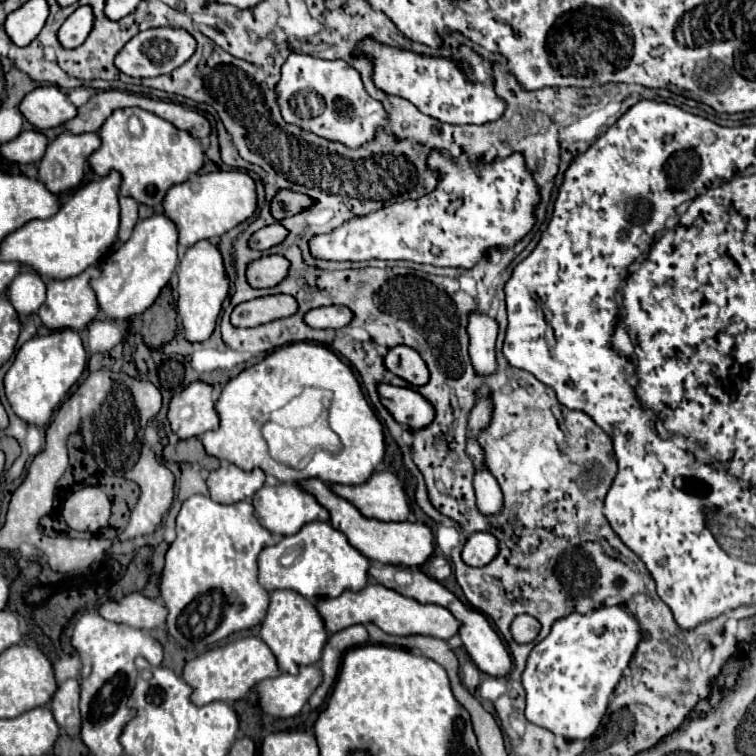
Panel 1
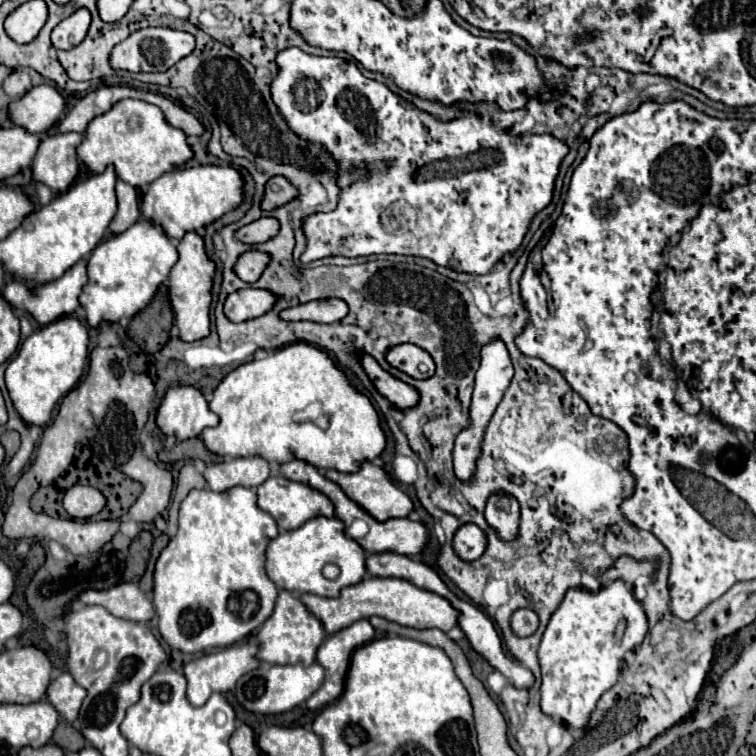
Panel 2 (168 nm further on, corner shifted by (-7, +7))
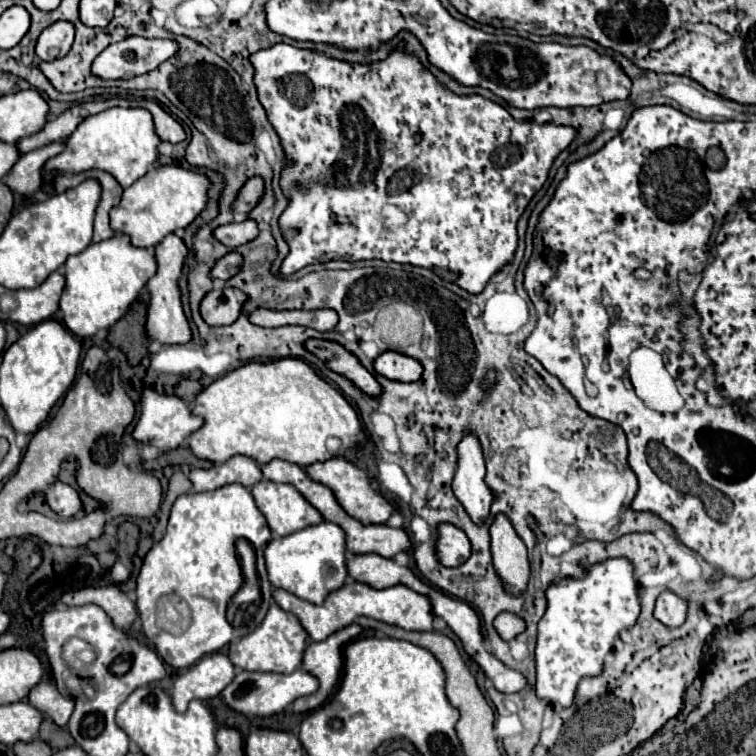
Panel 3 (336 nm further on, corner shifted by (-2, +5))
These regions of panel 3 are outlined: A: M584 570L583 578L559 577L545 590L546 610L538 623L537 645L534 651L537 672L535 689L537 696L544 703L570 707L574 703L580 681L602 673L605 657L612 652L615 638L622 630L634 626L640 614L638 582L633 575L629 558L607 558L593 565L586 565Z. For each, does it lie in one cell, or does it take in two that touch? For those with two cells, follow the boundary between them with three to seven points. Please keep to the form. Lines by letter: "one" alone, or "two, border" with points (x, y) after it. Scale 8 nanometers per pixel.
A: one

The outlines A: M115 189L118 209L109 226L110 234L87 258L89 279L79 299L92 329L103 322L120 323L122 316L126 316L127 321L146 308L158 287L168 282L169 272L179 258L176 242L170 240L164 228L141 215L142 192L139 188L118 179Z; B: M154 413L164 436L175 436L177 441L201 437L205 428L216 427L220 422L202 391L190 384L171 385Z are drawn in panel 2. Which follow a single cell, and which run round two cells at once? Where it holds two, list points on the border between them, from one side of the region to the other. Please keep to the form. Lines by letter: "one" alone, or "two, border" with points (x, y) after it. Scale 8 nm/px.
A: two, border (142, 216), (124, 231), (110, 234)
B: one

